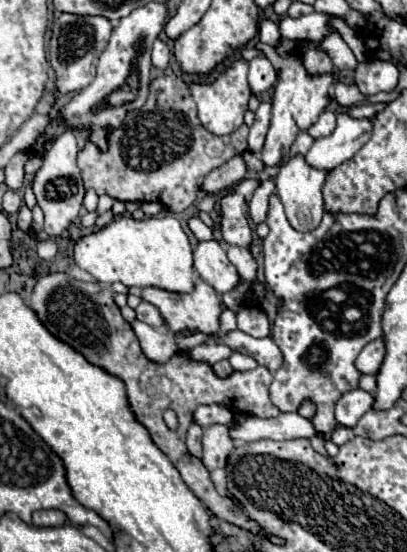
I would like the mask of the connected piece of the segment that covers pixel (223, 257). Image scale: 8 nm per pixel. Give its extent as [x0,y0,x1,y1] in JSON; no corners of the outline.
[195,242,239,294]

